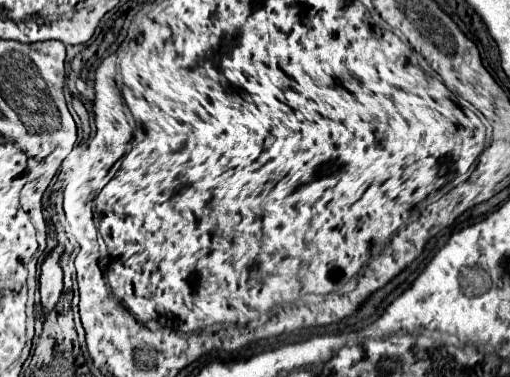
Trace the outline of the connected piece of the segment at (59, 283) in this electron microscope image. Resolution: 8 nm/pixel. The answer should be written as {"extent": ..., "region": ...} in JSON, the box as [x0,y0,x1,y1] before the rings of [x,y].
{"extent":[39,246,63,314],"region":[[[57,246],[43,262],[41,276],[39,276],[39,294],[41,294],[41,306],[43,312],[49,314],[55,310],[61,294],[63,294],[63,272],[59,268],[59,256],[63,252],[63,246]]]}

